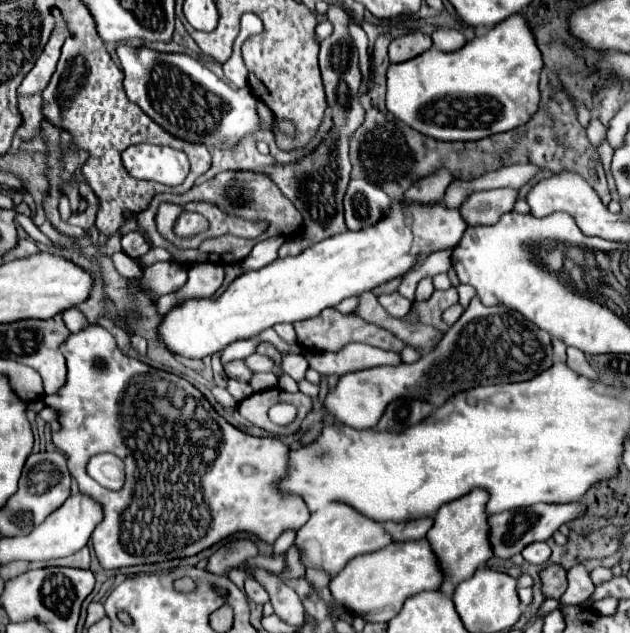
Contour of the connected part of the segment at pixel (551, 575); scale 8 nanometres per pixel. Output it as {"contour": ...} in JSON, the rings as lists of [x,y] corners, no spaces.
{"contour":[[[549,565],[545,571],[541,571],[543,581],[543,593],[551,599],[559,599],[563,595],[563,583],[567,583],[565,569],[561,565]]]}

